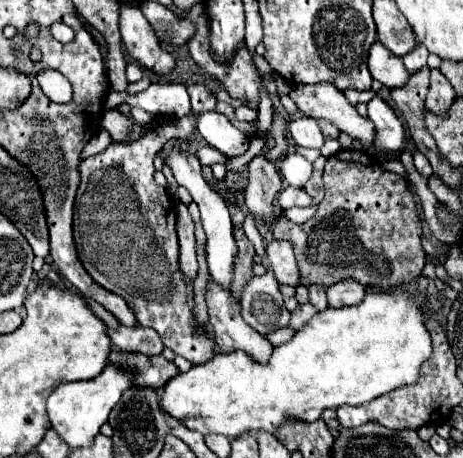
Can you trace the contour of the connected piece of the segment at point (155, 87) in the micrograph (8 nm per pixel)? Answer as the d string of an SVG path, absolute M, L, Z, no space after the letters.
M164 82L164 84L150 84L144 92L138 92L134 96L130 94L118 94L110 90L106 96L106 110L116 108L118 104L130 104L138 106L152 116L186 116L190 112L190 98L188 90L180 82Z

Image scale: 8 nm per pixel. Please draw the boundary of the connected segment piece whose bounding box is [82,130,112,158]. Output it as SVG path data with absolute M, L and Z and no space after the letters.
M100 130L100 132L86 144L86 148L82 150L82 158L88 158L88 156L92 156L92 154L102 152L110 142L112 142L112 136L108 134L108 130Z

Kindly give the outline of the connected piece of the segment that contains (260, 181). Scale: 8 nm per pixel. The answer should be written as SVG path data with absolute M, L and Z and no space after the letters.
M256 156L248 164L248 186L244 190L244 208L258 220L268 224L274 218L274 200L282 190L282 174L276 164Z

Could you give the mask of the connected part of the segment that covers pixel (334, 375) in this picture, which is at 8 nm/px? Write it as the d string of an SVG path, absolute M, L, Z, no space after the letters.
M400 288L394 292L368 292L358 306L338 310L328 308L314 316L290 342L274 348L266 366L238 350L232 354L216 354L206 364L192 366L188 372L170 378L164 386L160 406L164 412L186 424L186 428L204 436L222 434L226 438L236 438L250 430L274 432L286 418L314 422L326 408L336 410L342 404L360 406L372 402L382 394L418 382L420 368L432 354L432 340L424 324L424 314L426 300L414 292Z

